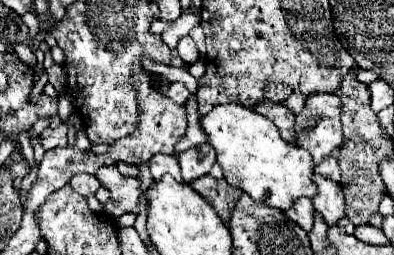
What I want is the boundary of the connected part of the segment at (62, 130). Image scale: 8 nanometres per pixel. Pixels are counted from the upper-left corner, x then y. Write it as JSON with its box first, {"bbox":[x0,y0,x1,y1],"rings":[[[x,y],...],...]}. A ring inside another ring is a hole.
{"bbox":[40,124,68,150],"rings":[[[60,124],[58,128],[46,128],[40,134],[44,150],[52,150],[56,146],[66,146],[66,130],[68,130],[66,124]]]}

